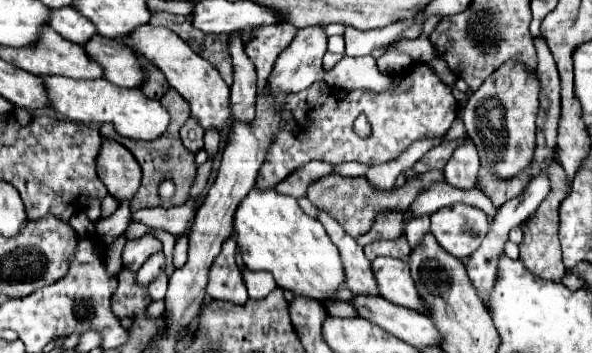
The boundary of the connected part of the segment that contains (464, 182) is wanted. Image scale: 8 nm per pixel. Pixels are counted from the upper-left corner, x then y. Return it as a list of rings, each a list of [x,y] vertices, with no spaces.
[[[467,139],[463,145],[457,147],[449,163],[445,165],[445,183],[457,189],[473,189],[477,185],[477,171],[479,171],[479,157],[473,143]]]

